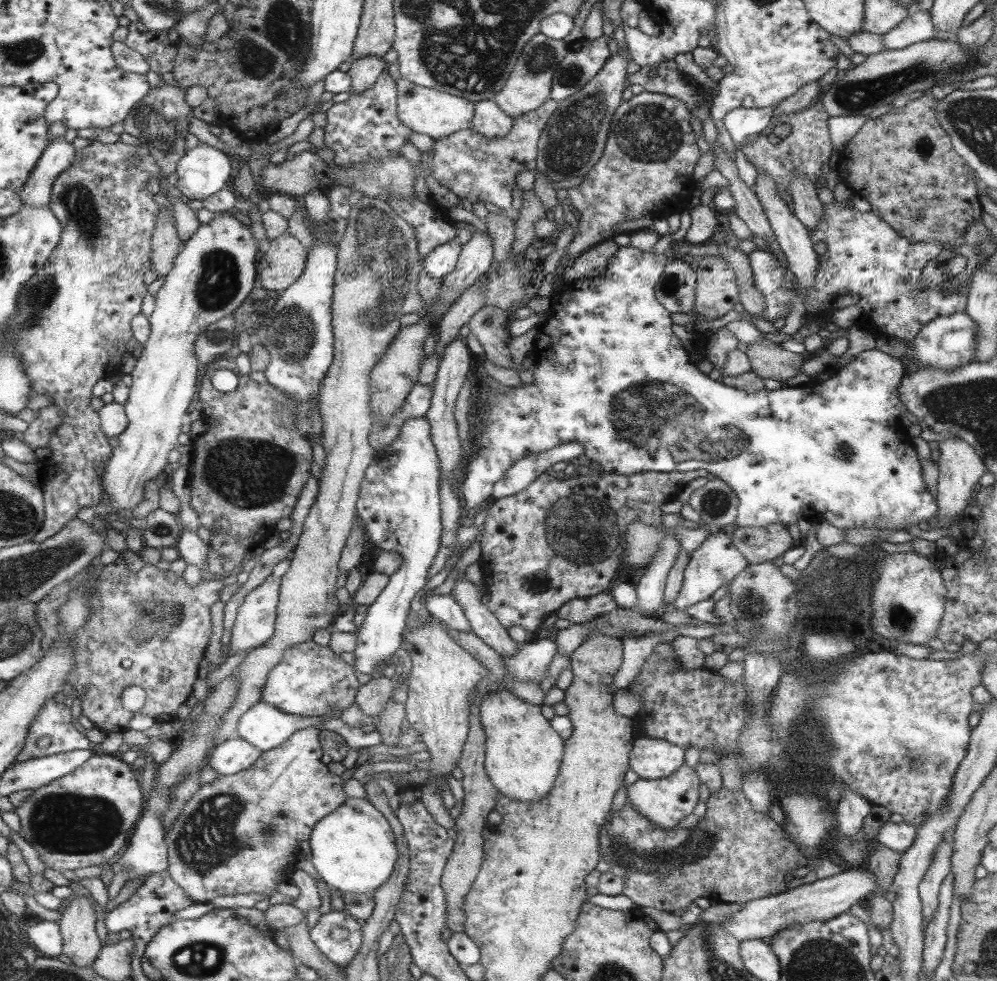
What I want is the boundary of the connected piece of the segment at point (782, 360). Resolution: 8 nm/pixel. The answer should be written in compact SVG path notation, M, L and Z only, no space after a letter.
M765 338L747 346L744 353L747 355L750 370L757 376L778 381L793 378L800 372L804 362L814 355L805 350L799 354L787 352L779 344Z

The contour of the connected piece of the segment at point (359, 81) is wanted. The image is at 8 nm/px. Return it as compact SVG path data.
M373 55L351 59L350 67L346 71L350 78L350 89L353 93L367 90L385 69L384 60Z

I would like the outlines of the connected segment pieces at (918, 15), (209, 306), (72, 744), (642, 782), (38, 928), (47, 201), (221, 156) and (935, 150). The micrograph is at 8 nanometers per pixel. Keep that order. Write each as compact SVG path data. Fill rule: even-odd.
M911 11L905 20L882 35L882 50L900 49L919 41L929 40L936 36L934 28L928 11Z
M217 213L207 224L202 224L195 234L183 245L180 255L172 264L171 271L163 279L163 284L154 296L154 307L148 316L150 332L140 356L130 373L132 383L128 387L125 408L129 417L127 430L118 436L118 446L107 462L103 474L103 487L110 496L113 513L122 508L132 510L143 499L145 484L155 479L167 464L167 454L177 443L181 420L191 404L197 382L197 359L193 351L195 336L205 330L212 322L229 315L249 294L255 282L255 239L251 238L248 226L237 222L233 216Z
M59 700L47 702L28 733L24 752L12 765L60 753L89 750L92 746L89 738L75 728L69 700L62 704Z
M683 762L675 772L664 776L663 779L637 779L627 786L627 803L631 803L633 810L639 812L641 816L647 818L652 824L661 828L673 829L681 818L685 818L685 816L689 816L693 812L695 803L698 801L697 786L699 786L699 780L697 780L695 772Z
M42 920L26 931L33 944L38 947L40 957L57 958L64 954L64 938L60 923Z
M64 137L53 140L44 150L41 160L38 160L31 178L19 191L23 206L33 206L33 208L50 206L56 180L73 166L76 158L73 142L67 142Z
M197 144L184 152L174 171L181 197L203 201L225 188L231 176L231 160L223 151Z
M928 92L911 97L905 106L893 107L890 111L879 117L870 118L867 116L860 129L846 142L846 145L839 151L839 154L835 156L833 166L839 181L849 188L852 196L858 196L866 200L869 206L871 206L870 212L877 215L877 218L881 218L895 233L899 233L901 237L911 242L937 240L939 244L944 244L966 232L967 226L971 226L972 222L979 221L981 208L978 202L978 194L975 192L975 186L973 186L975 172L972 171L972 168L969 168L969 165L965 164L962 157L955 154L948 133L940 127L936 119L935 108L936 99Z

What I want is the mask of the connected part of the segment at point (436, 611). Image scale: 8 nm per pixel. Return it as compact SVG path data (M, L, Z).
M428 591L424 598L427 612L434 620L458 631L470 631L469 623L462 608L455 602L451 594L435 594Z

